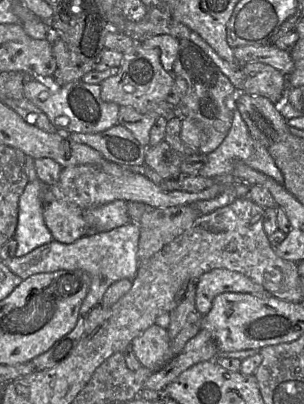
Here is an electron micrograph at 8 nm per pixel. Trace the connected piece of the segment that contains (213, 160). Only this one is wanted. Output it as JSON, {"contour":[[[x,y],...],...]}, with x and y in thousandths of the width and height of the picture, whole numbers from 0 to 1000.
{"contour":[[[773,267],[760,314],[724,361],[678,384],[651,433],[701,443],[724,433],[763,433],[773,399],[796,399],[931,458],[934,441],[878,369],[829,342],[789,277]]]}

